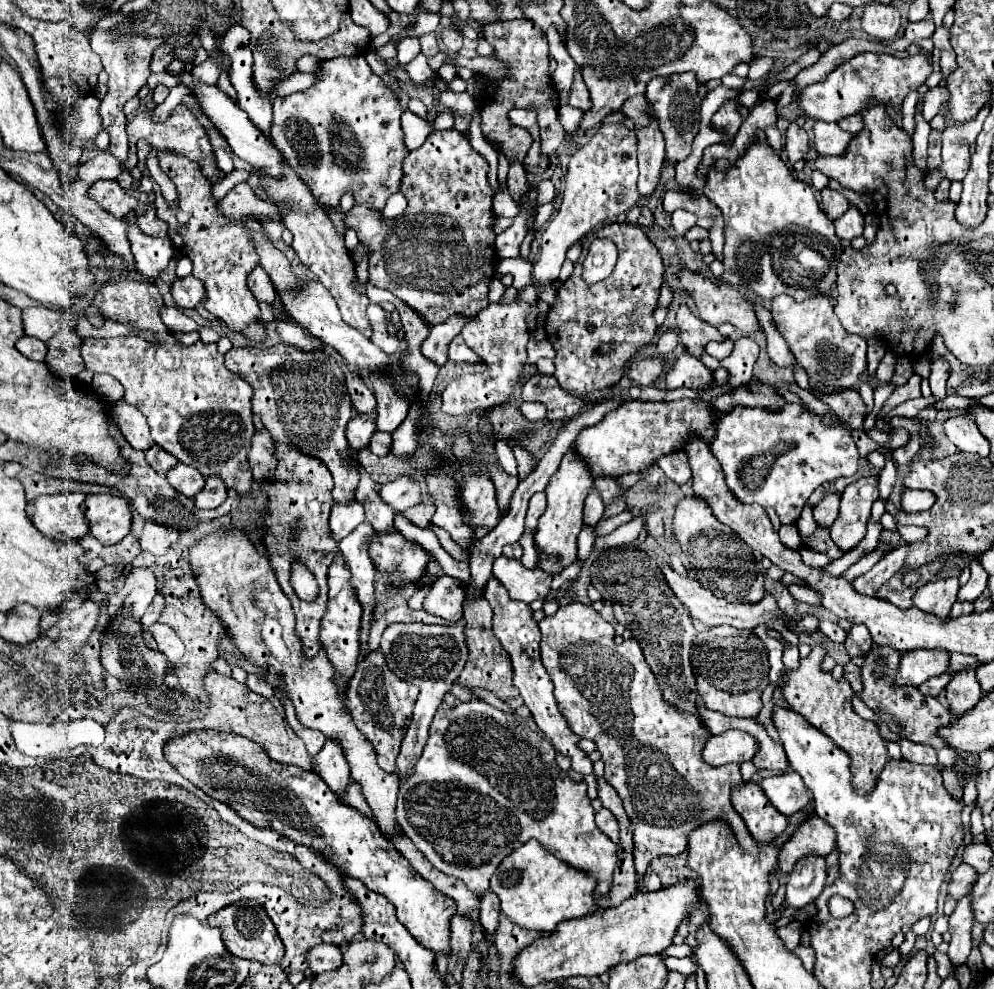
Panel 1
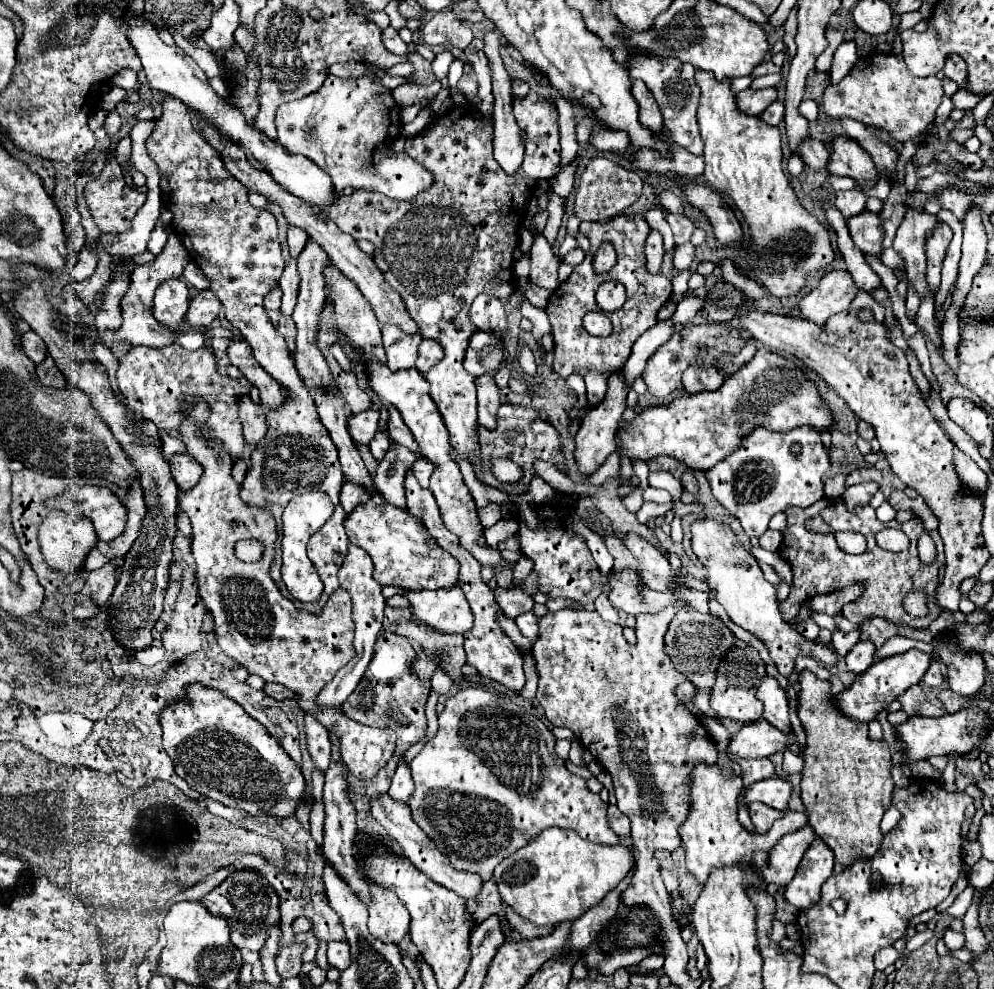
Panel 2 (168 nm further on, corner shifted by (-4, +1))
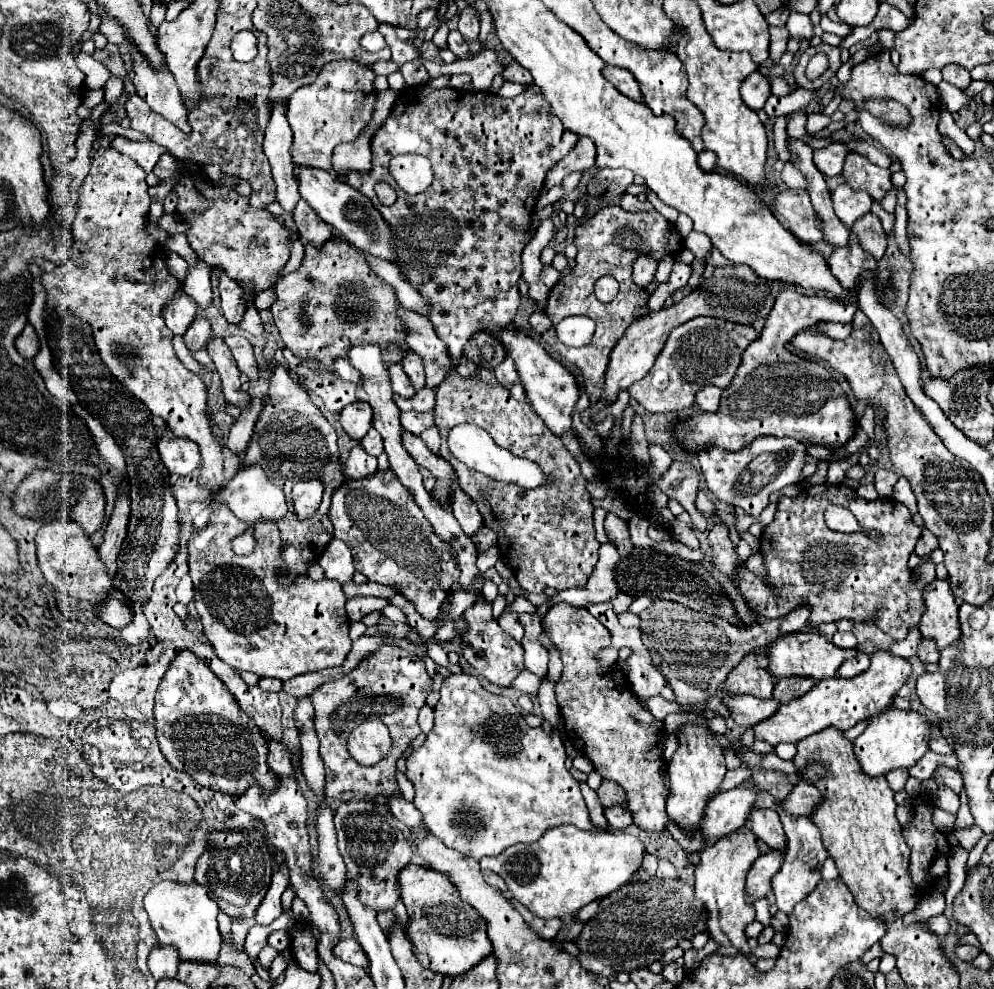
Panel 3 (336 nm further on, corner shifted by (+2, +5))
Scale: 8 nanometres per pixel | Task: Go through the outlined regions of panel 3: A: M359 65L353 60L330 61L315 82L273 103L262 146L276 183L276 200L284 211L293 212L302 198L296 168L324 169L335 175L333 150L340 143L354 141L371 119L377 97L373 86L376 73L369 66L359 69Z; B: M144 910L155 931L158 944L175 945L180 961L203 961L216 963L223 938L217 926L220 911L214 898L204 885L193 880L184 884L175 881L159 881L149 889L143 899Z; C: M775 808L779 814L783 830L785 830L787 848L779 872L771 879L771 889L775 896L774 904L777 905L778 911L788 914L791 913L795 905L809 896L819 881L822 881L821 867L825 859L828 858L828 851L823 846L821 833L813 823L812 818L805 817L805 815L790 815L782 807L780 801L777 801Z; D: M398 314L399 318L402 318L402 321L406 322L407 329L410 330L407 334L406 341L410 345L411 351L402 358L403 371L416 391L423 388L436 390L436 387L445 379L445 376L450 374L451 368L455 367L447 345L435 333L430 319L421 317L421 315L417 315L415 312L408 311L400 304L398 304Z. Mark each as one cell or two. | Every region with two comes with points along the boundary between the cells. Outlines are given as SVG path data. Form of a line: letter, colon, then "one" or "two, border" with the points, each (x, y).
A: two, border (288, 98), (285, 115), (290, 126), (292, 138), (289, 151), (292, 163), (296, 167)
B: one
C: one
D: two, border (411, 351), (418, 355), (422, 363), (425, 387)

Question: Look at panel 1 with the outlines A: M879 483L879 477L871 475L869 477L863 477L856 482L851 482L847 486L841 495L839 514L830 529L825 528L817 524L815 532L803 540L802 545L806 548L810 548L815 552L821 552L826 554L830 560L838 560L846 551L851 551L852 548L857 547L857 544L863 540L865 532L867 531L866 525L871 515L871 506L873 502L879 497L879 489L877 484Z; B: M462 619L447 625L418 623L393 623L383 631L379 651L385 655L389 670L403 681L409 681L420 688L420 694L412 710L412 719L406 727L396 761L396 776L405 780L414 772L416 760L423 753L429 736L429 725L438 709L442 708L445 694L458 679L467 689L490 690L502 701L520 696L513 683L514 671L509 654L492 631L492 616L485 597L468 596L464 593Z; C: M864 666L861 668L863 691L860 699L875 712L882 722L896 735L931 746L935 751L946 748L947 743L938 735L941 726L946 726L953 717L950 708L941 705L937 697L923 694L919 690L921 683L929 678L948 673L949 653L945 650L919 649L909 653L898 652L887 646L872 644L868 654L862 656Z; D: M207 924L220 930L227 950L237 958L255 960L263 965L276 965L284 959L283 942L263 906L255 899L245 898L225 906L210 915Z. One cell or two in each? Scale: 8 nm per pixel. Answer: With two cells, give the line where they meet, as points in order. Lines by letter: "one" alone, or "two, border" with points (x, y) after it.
A: two, border (830, 529), (829, 537), (840, 549), (845, 551)
B: two, border (463, 618), (467, 656), (458, 678)
C: two, border (902, 653), (893, 683), (899, 686), (918, 687)
D: one

